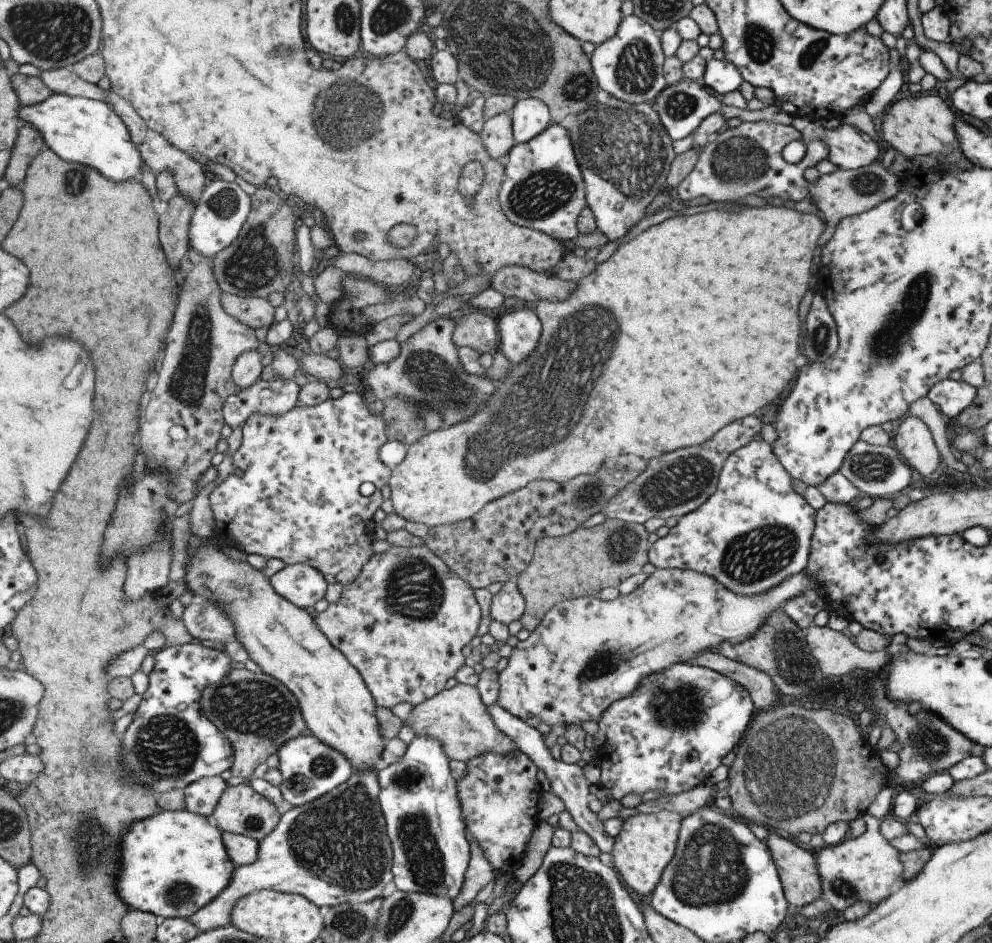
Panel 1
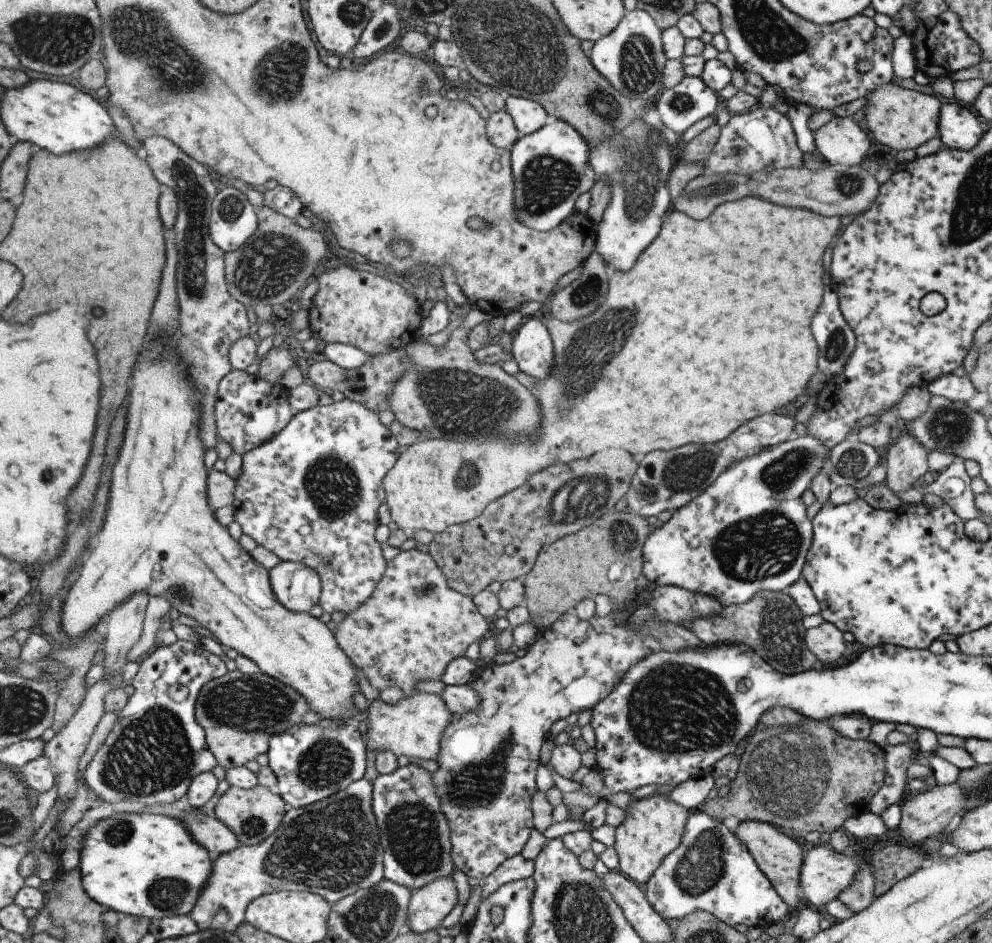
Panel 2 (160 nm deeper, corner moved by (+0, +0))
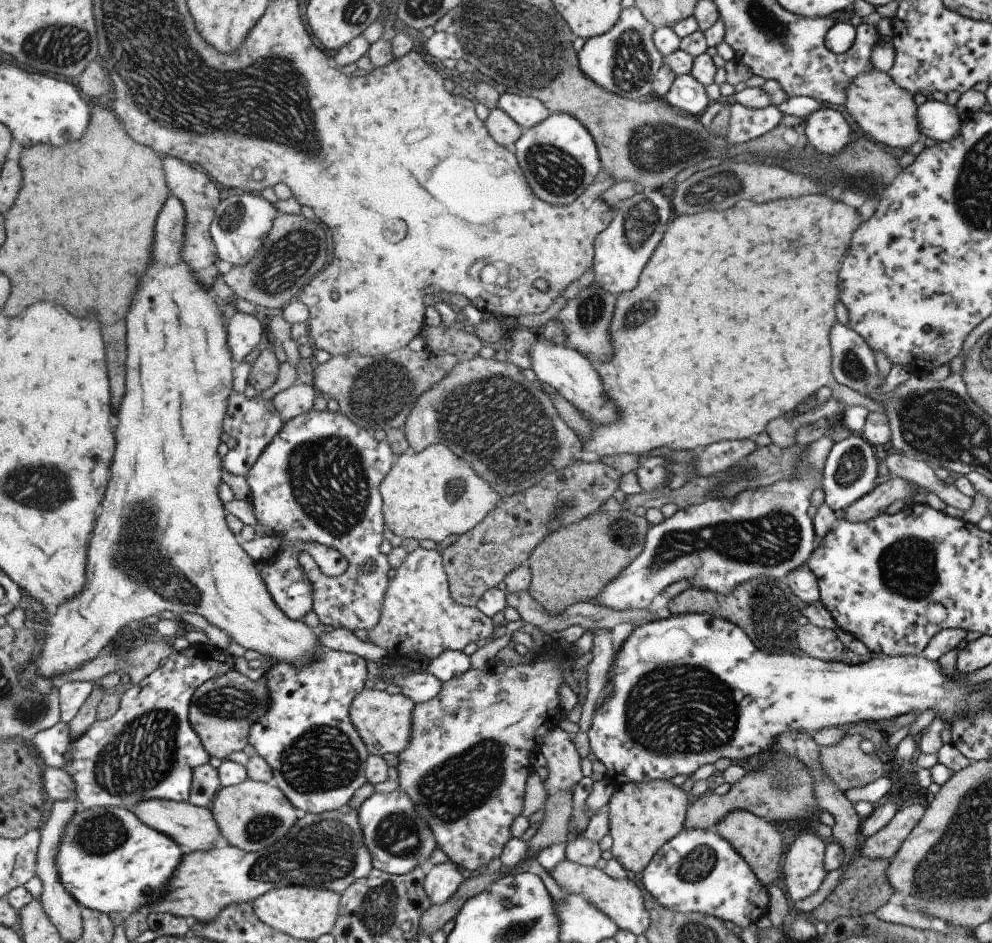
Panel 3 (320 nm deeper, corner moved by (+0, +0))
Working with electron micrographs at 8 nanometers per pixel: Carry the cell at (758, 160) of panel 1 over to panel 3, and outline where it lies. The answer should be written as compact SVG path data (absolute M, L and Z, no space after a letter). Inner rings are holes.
M737 101L730 106L728 120L728 148L740 141L753 140L777 126L782 112L775 105L760 109L743 106Z

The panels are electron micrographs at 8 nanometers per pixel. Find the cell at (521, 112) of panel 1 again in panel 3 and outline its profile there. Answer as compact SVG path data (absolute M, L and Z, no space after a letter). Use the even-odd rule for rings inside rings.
M503 93L498 96L496 108L505 111L519 126L531 128L542 121L549 111L542 99L535 96Z

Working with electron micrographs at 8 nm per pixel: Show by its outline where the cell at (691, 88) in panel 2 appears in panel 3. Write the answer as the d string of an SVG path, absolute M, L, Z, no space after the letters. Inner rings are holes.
M689 73L679 75L671 81L663 99L677 110L697 117L709 104L703 88Z

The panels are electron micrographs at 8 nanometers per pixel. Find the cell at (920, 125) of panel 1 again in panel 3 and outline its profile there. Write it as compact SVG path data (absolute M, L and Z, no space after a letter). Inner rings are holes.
M869 69L861 71L849 81L844 88L845 112L853 118L853 122L876 143L893 146L893 148L907 148L922 137L916 128L915 109L912 96L899 88L887 73Z

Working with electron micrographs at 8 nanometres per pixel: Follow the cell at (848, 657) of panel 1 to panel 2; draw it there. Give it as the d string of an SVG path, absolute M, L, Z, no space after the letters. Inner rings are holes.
M823 621L819 626L804 631L804 641L809 652L824 666L835 667L837 660L846 654L845 641L832 624Z

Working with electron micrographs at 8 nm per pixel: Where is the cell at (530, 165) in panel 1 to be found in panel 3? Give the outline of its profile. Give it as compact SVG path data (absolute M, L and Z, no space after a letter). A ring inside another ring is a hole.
M549 112L525 134L520 134L511 150L533 194L549 204L569 204L575 200L602 168L593 137L569 113Z

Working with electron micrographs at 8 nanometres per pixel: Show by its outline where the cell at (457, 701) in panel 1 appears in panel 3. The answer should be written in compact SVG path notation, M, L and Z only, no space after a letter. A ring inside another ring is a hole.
M364 689L355 697L350 708L350 717L371 755L398 755L410 745L415 709L416 704L403 693L391 695L385 691Z

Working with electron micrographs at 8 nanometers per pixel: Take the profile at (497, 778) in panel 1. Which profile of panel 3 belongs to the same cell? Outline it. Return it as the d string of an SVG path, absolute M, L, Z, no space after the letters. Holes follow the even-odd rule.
M550 640L539 654L529 664L519 663L516 666L505 666L500 661L492 661L484 669L467 669L459 676L446 680L441 683L437 694L432 699L421 704L416 704L414 712L414 725L412 726L412 735L410 736L410 745L407 746L402 753L397 755L399 774L399 788L410 796L415 803L417 815L421 820L427 822L431 827L431 834L434 835L435 846L447 856L447 858L457 864L463 866L467 870L474 873L480 869L483 864L487 864L491 858L498 857L502 851L503 845L511 838L509 832L509 825L515 816L520 814L523 802L525 781L531 772L532 765L529 763L529 756L531 754L540 752L540 744L543 742L544 736L553 728L558 727L558 722L561 718L561 710L559 709L559 696L557 695L557 688L561 681L564 682L561 676L559 666L572 672L572 664L575 658L578 658L578 653L573 645L563 647L555 640Z

